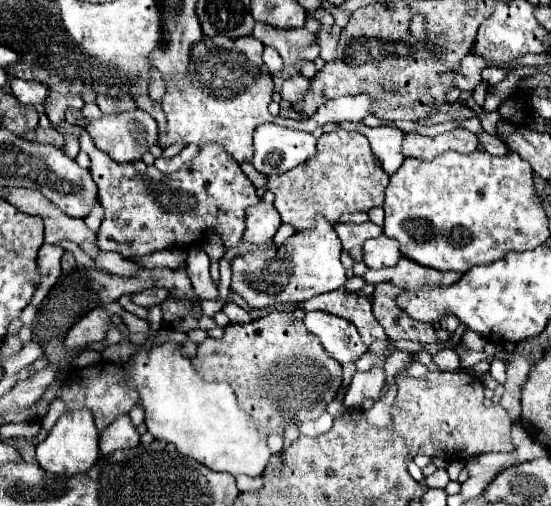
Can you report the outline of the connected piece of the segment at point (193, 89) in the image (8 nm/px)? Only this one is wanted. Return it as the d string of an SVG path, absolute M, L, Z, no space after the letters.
M253 36L243 38L203 38L203 50L197 44L193 48L193 64L191 78L183 78L183 82L167 82L167 94L163 98L163 112L167 116L167 132L159 134L159 146L167 148L175 142L185 144L207 144L217 142L225 148L225 152L241 162L251 162L253 146L251 138L255 126L263 122L275 122L279 126L289 128L305 128L313 132L315 128L323 128L329 122L359 122L371 114L371 98L369 96L341 96L337 100L329 100L317 108L317 112L305 122L273 116L269 112L269 104L273 100L273 80L269 70L265 68L261 54L263 44Z

